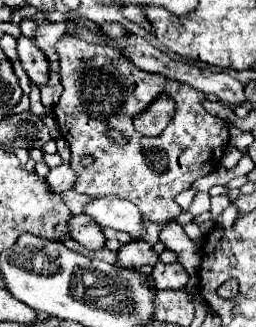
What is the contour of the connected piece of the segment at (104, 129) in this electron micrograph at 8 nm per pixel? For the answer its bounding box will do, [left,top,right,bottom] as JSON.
[52,34,230,224]

